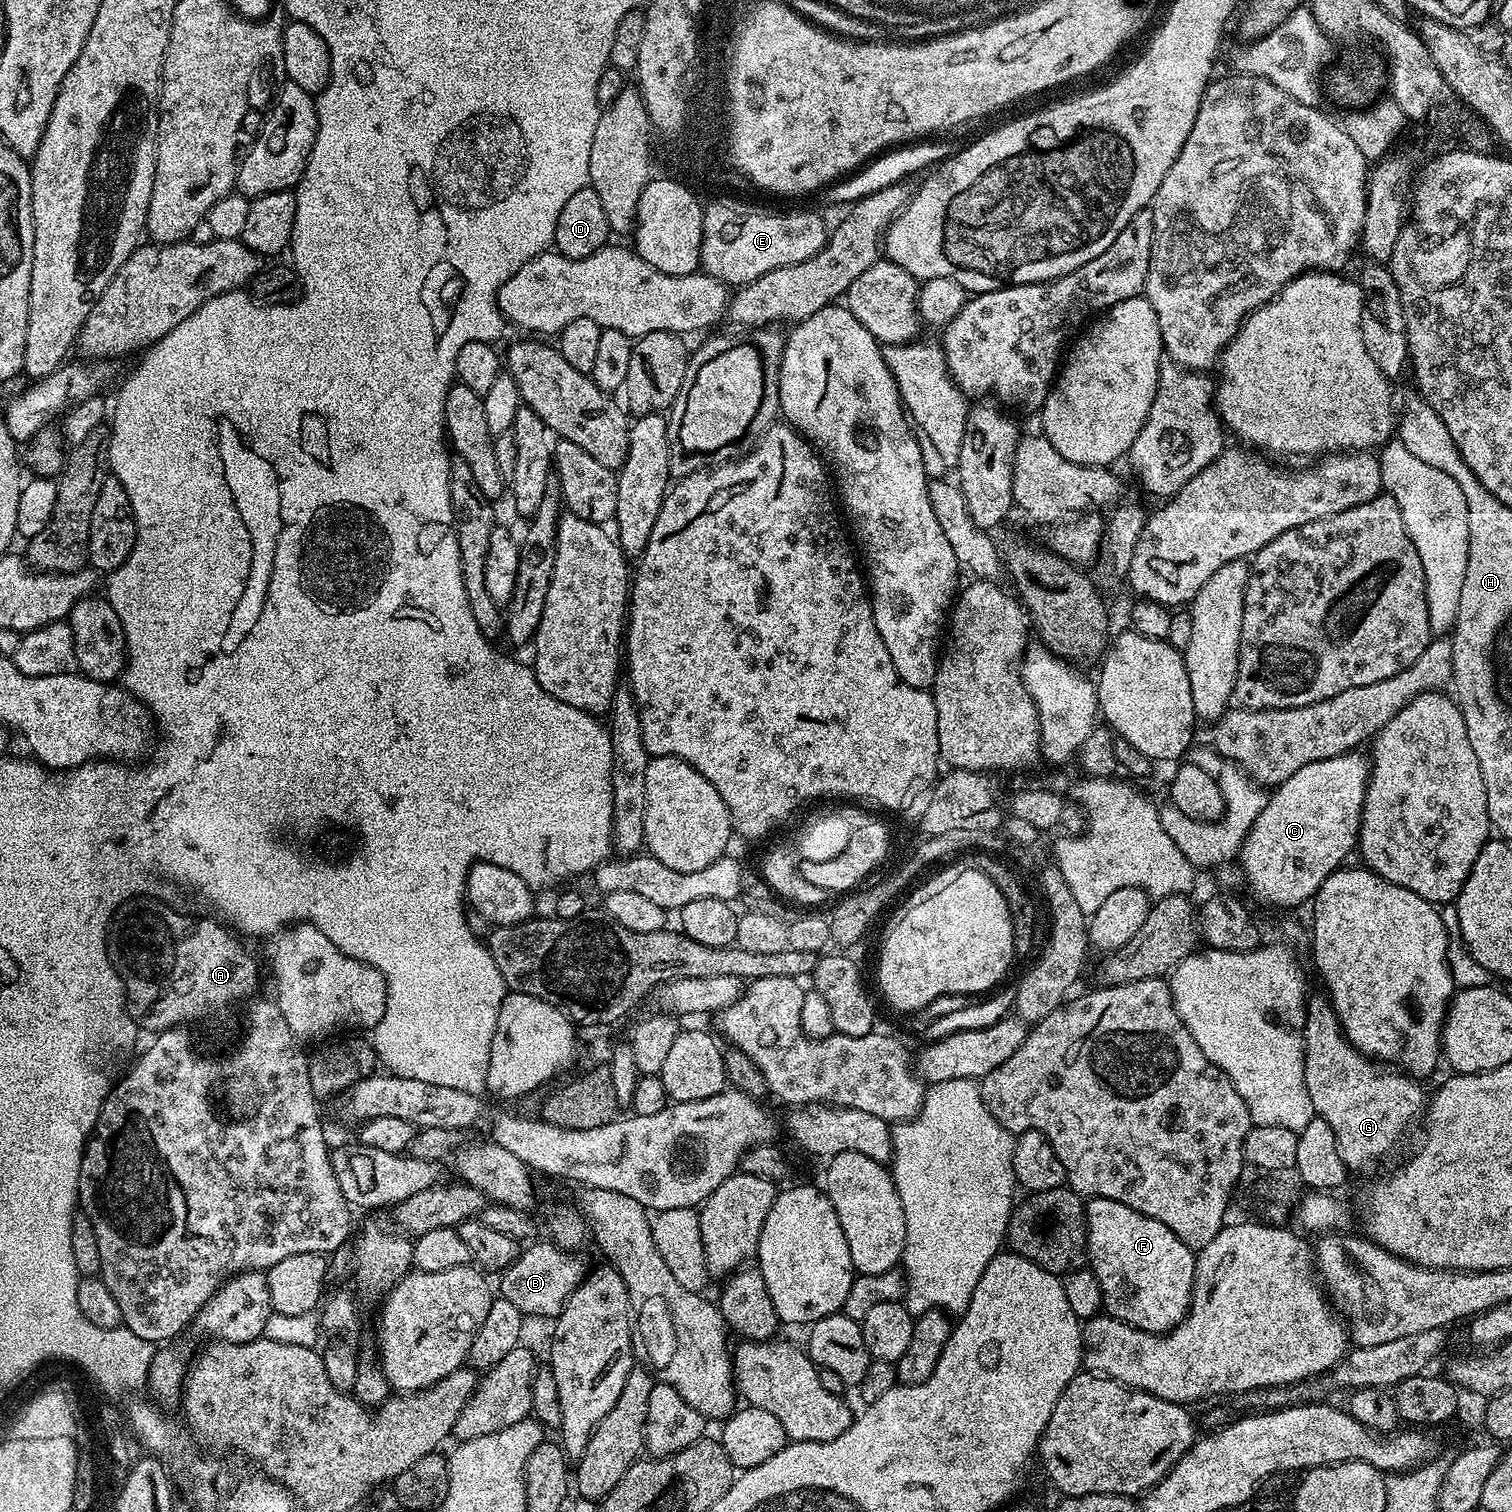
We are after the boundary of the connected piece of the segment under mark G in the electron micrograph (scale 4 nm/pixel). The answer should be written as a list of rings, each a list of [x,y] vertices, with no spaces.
[[[1319,994],[1320,996],[1309,995],[1304,1006],[1304,1073],[1306,1074],[1306,1090],[1310,1094],[1310,1102],[1314,1106],[1316,1115],[1321,1116],[1330,1126],[1330,1130],[1334,1130],[1334,1139],[1338,1141],[1338,1154],[1342,1154],[1342,1162],[1348,1168],[1349,1173],[1368,1172],[1383,1156],[1388,1156],[1396,1148],[1396,1143],[1404,1136],[1404,1131],[1411,1126],[1412,1123],[1417,1123],[1418,1117],[1425,1111],[1426,1108],[1426,1092],[1424,1096],[1424,1088],[1419,1079],[1408,1075],[1406,1072],[1400,1071],[1399,1068],[1383,1063],[1379,1060],[1374,1060],[1370,1056],[1365,1056],[1359,1052],[1355,1046],[1344,1036],[1342,1026],[1336,1017],[1336,1011],[1332,1008],[1332,1004],[1328,1001],[1327,995]]]

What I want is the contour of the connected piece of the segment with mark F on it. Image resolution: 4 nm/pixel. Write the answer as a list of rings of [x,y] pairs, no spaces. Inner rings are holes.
[[[1091,1197],[1084,1205],[1088,1227],[1087,1263],[1102,1286],[1103,1311],[1143,1332],[1163,1334],[1184,1321],[1192,1304],[1197,1253],[1187,1248],[1162,1222],[1110,1198]]]

